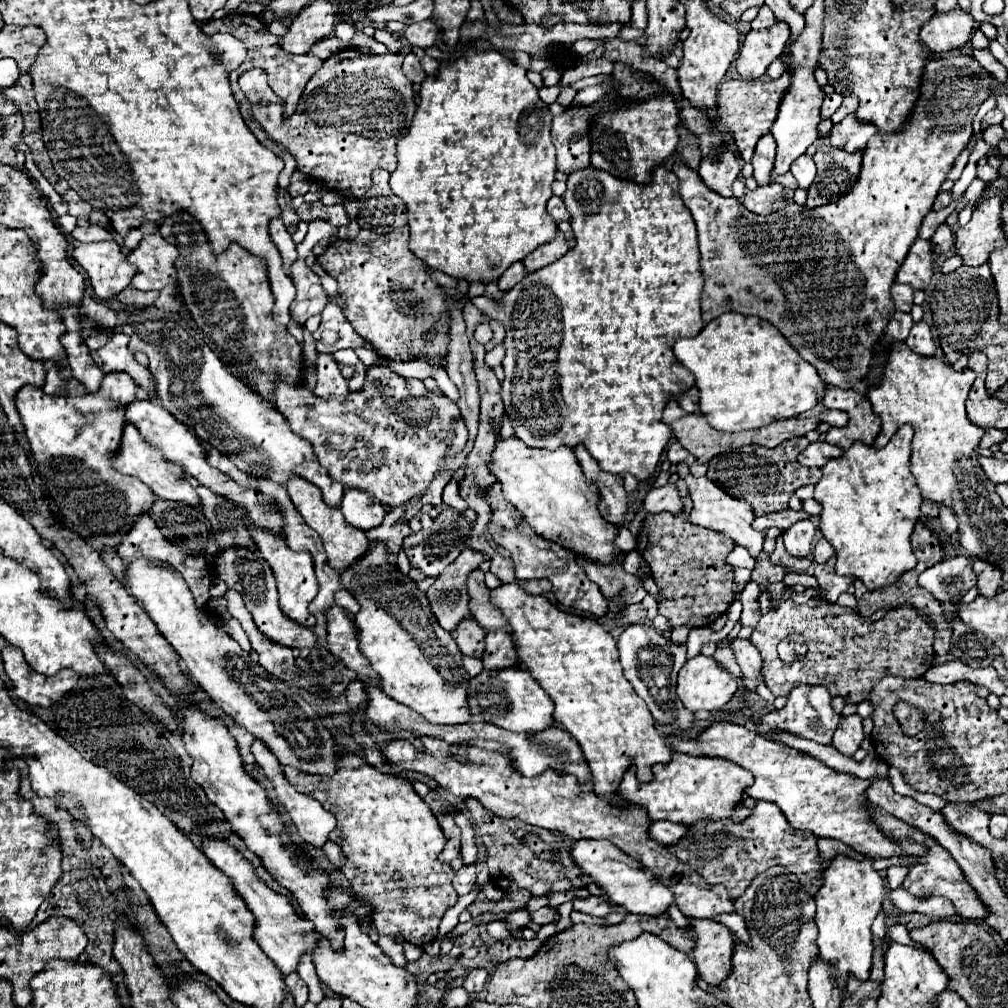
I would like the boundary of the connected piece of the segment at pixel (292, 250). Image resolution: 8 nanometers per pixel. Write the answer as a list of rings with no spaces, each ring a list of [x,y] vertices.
[[[274,217],[270,221],[270,239],[278,247],[282,263],[288,269],[296,261],[296,245],[294,245],[294,241],[292,241],[290,233],[286,231],[286,227],[284,227],[284,223],[282,223],[280,217]]]

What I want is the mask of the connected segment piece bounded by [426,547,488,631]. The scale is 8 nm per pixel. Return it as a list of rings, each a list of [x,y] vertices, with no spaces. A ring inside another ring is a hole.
[[[462,549],[456,561],[452,561],[434,581],[434,585],[426,591],[430,599],[430,607],[438,619],[438,623],[446,631],[454,631],[456,623],[470,615],[468,611],[468,595],[464,595],[464,583],[468,571],[478,569],[478,565],[488,559],[488,555],[472,549]]]

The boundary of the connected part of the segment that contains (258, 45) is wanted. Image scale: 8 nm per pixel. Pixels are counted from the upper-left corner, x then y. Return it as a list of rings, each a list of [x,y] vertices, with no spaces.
[[[230,13],[230,15],[226,15],[224,19],[206,21],[206,23],[202,25],[202,29],[204,29],[208,35],[212,35],[212,33],[232,33],[234,37],[238,37],[246,46],[246,60],[236,70],[230,73],[231,89],[232,87],[236,87],[236,93],[234,93],[234,89],[232,89],[232,91],[238,104],[240,104],[240,101],[246,99],[244,93],[238,88],[238,77],[244,73],[244,71],[252,68],[260,68],[267,74],[268,84],[272,87],[272,91],[286,103],[286,113],[290,115],[290,113],[296,109],[296,103],[298,103],[298,99],[300,99],[300,95],[302,95],[306,83],[310,81],[310,77],[312,77],[312,75],[322,67],[322,63],[324,63],[324,61],[318,59],[318,57],[306,57],[306,65],[304,65],[304,61],[302,61],[300,57],[294,59],[294,61],[290,61],[290,59],[288,59],[290,55],[278,45],[278,37],[272,35],[272,33],[268,31],[266,23],[264,23],[260,17],[256,17],[256,15]]]

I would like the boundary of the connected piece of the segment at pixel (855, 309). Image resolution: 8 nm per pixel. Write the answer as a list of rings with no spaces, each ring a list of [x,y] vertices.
[[[966,51],[930,59],[922,75],[920,95],[912,115],[904,121],[900,131],[876,133],[868,141],[856,187],[834,203],[816,209],[790,203],[784,211],[762,217],[748,211],[736,197],[712,193],[698,179],[698,173],[688,169],[682,159],[676,159],[672,171],[680,179],[680,195],[698,229],[700,269],[704,277],[702,319],[706,323],[728,311],[762,317],[786,335],[800,357],[816,367],[824,383],[836,387],[860,385],[868,371],[868,363],[872,363],[872,349],[882,339],[888,317],[894,313],[890,285],[894,283],[896,271],[908,247],[918,237],[920,223],[932,209],[942,181],[948,177],[956,157],[968,145],[974,115],[996,89],[994,75],[984,71]]]

